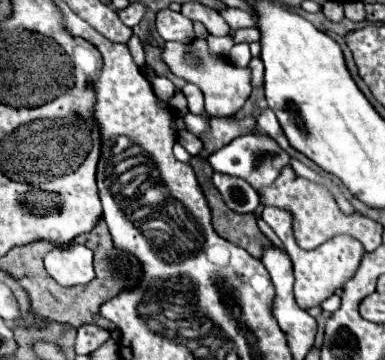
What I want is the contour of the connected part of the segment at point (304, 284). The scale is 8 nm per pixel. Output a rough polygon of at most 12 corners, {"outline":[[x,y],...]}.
{"outline":[[264,207],[262,219],[286,245],[294,297],[304,309],[352,277],[364,247],[336,235],[312,251],[292,237],[292,215]]}

